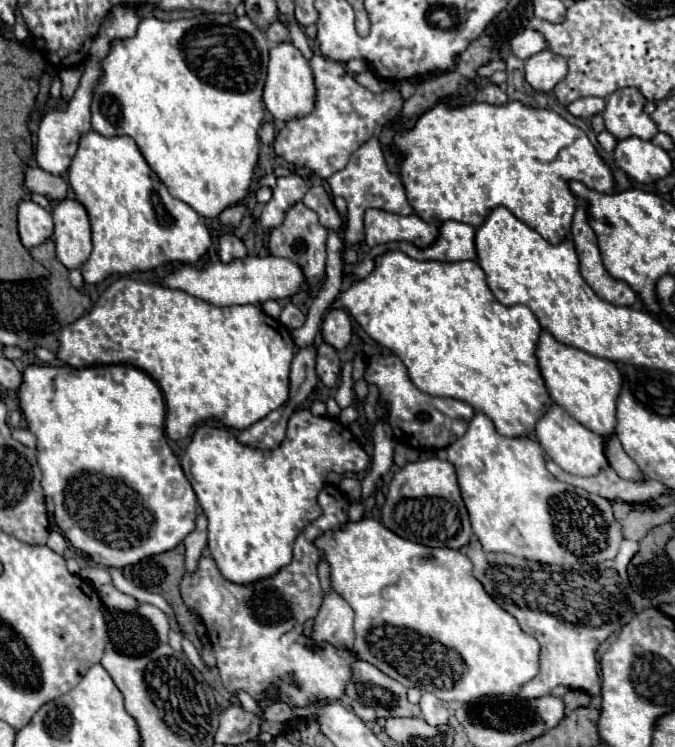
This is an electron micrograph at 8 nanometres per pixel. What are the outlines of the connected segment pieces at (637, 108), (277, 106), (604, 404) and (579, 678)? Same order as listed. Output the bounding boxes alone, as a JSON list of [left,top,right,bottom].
[[603,87,657,139],[263,41,315,121],[535,331,621,437],[465,537,637,699]]

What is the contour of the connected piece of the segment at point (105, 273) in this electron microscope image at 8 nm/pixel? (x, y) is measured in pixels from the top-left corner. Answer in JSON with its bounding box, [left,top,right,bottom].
[67,131,211,283]

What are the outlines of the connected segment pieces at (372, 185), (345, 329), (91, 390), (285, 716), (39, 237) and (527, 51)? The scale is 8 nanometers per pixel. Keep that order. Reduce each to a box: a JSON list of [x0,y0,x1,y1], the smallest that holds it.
[[327,137,413,243],[321,309,351,349],[17,365,197,567],[265,701,293,723],[17,201,53,249],[509,29,547,59]]

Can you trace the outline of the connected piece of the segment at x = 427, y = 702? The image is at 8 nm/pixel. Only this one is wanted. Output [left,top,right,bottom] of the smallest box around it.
[419,691,449,725]

